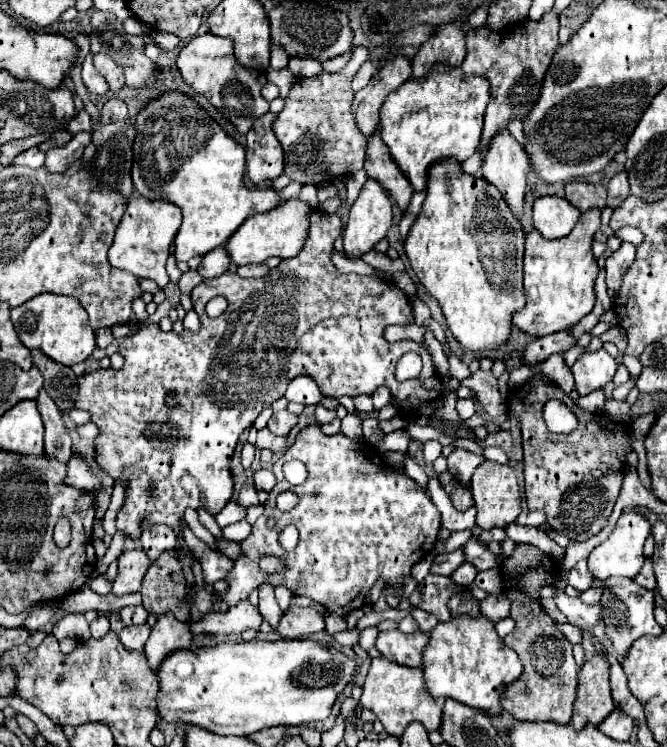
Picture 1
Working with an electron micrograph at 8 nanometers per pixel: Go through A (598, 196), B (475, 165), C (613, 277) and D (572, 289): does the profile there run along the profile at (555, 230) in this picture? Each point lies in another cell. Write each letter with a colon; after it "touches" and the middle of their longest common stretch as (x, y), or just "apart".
A: touches (571, 203)
B: apart
C: apart
D: touches (560, 236)

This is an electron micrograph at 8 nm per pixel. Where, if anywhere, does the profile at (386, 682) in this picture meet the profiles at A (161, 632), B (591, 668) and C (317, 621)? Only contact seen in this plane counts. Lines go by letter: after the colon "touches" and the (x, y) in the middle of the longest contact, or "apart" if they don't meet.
A: apart
B: apart
C: apart

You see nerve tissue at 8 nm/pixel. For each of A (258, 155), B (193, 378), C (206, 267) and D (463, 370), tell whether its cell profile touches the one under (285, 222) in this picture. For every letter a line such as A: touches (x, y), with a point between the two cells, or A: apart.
A: apart
B: touches (305, 239)
C: touches (227, 253)
D: apart

